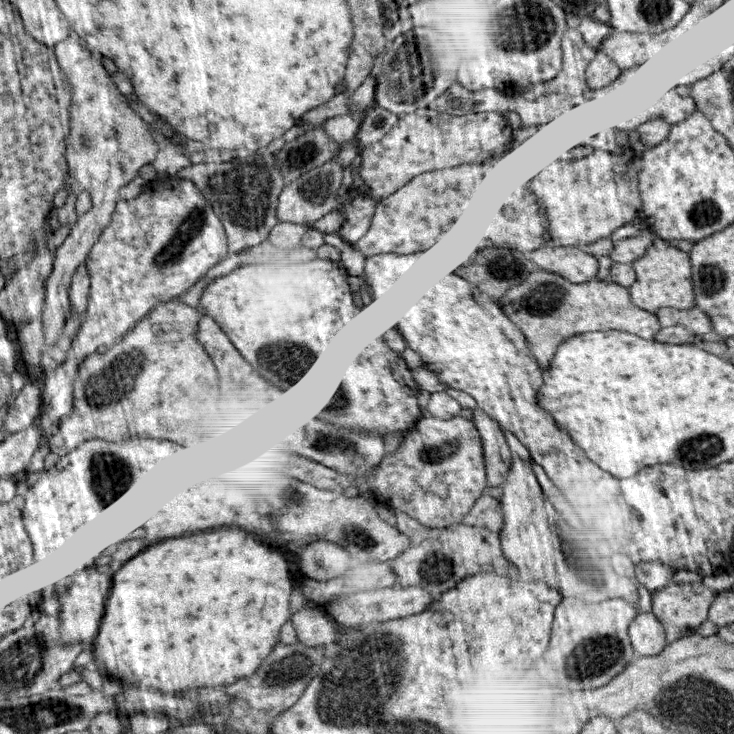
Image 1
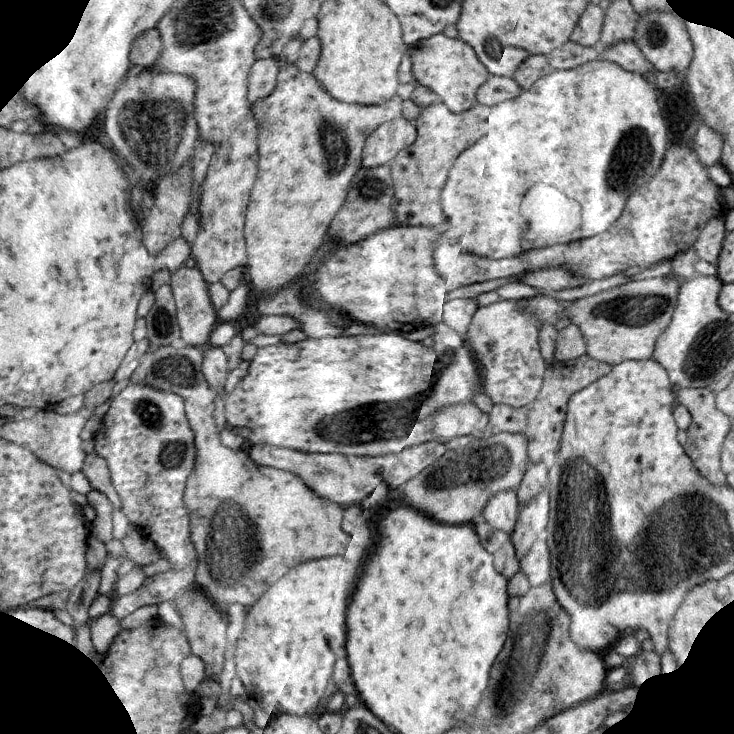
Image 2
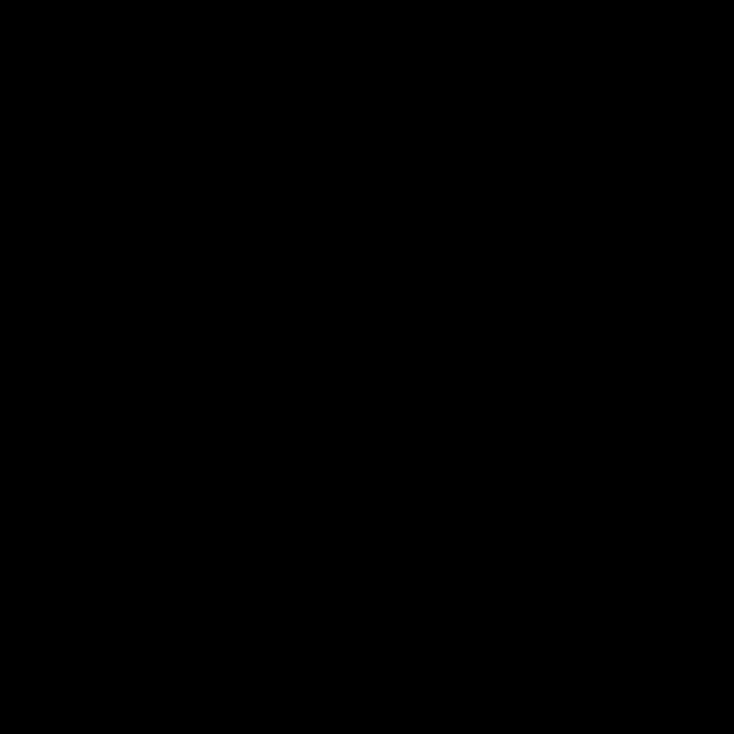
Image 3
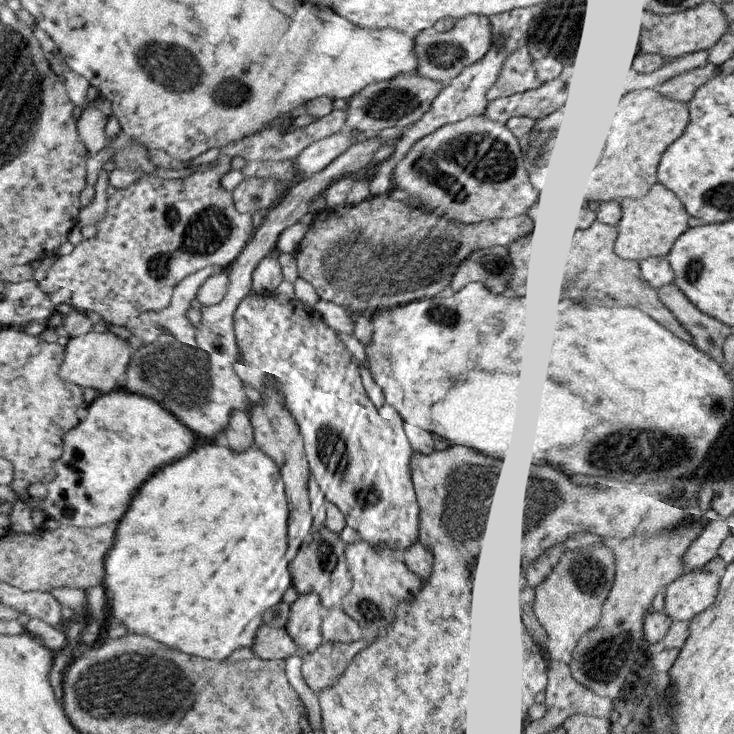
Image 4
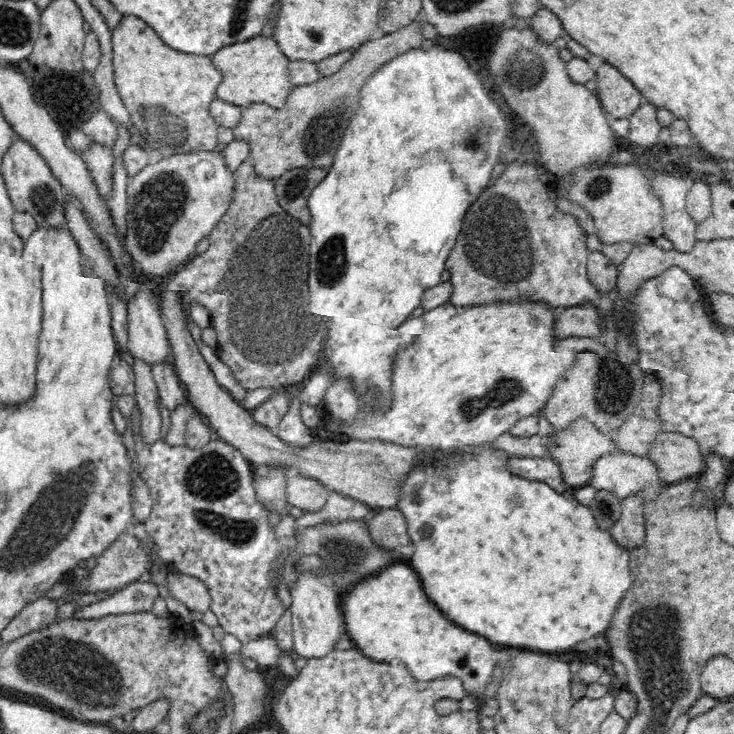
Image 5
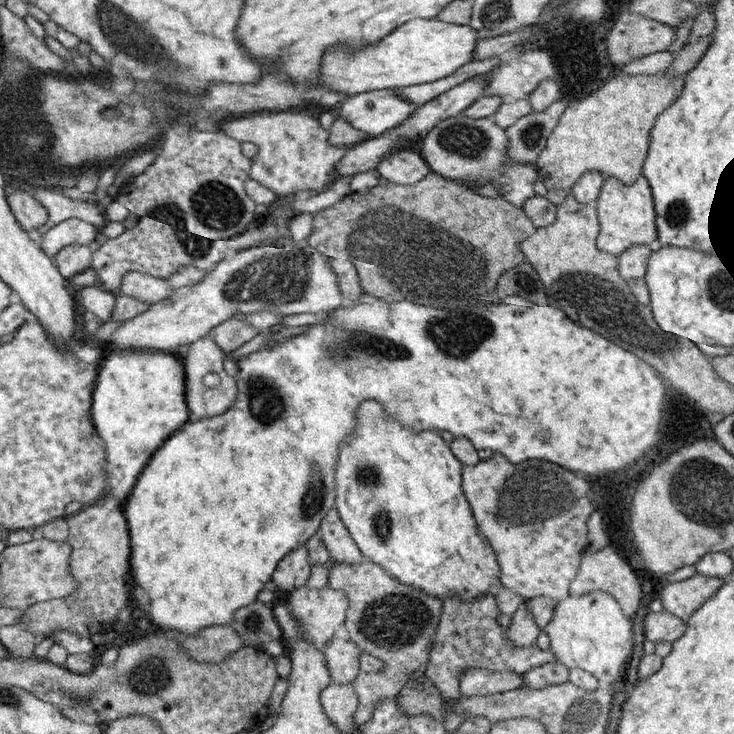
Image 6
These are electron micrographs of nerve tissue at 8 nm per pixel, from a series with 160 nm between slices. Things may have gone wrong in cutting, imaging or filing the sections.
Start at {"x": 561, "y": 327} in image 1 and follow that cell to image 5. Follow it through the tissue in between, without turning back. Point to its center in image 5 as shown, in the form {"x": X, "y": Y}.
{"x": 307, "y": 130}

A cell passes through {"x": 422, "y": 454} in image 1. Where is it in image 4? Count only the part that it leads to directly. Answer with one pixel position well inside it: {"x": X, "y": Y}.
{"x": 397, "y": 720}

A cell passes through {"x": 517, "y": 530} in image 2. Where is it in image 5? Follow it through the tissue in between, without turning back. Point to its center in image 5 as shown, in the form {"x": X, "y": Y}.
{"x": 629, "y": 530}

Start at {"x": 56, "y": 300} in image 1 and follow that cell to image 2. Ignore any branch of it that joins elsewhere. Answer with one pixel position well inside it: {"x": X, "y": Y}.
{"x": 55, "y": 438}

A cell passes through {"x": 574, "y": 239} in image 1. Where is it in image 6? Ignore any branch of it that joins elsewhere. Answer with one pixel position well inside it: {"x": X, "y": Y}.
{"x": 609, "y": 132}

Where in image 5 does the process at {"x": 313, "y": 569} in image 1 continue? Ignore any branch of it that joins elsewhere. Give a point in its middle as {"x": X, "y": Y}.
{"x": 624, "y": 472}

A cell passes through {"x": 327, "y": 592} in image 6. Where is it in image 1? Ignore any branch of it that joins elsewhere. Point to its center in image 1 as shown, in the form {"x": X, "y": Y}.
{"x": 304, "y": 515}

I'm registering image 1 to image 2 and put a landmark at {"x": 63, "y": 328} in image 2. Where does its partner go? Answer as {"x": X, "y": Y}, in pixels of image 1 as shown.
{"x": 210, "y": 71}

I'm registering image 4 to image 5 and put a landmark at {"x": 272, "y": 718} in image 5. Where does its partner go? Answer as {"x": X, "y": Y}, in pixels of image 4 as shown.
{"x": 7, "y": 319}

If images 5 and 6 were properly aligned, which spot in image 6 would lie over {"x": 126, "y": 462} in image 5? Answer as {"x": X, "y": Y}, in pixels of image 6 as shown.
{"x": 229, "y": 125}

